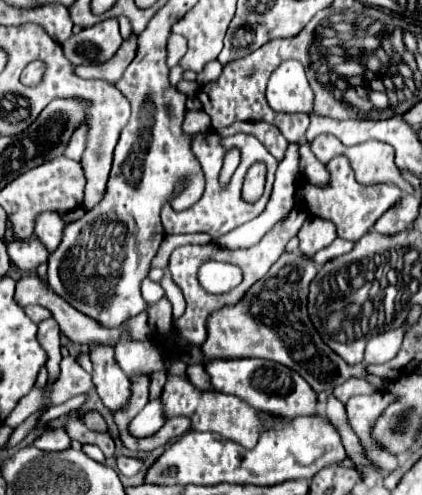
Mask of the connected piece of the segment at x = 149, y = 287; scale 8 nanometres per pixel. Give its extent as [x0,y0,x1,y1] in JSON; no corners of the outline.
[141,278,163,306]

